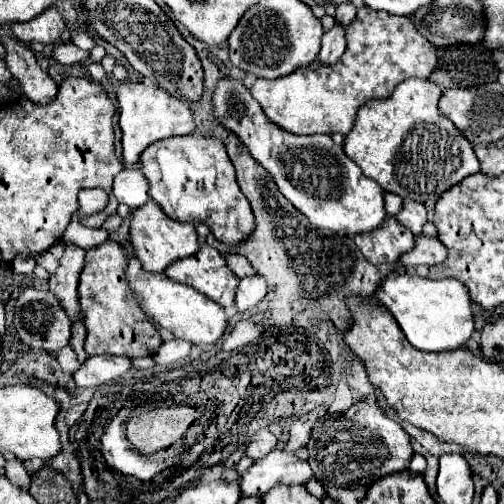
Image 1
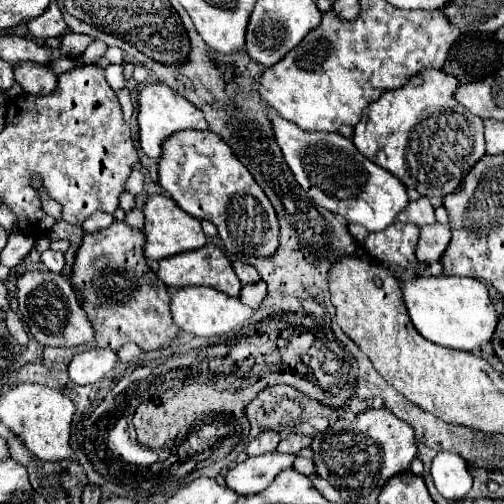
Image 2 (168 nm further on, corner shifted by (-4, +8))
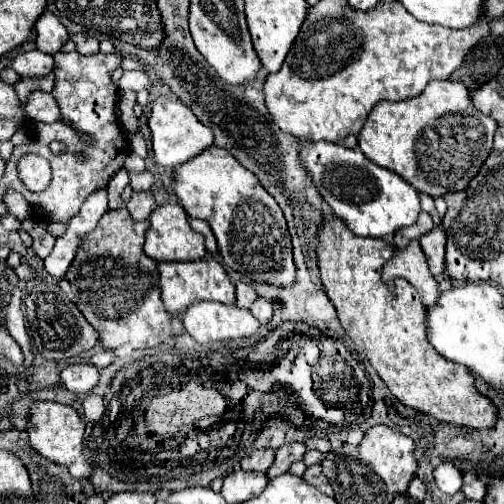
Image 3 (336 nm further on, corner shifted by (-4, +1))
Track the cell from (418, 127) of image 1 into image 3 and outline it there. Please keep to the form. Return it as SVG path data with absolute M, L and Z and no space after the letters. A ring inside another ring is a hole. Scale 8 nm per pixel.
M430 81L426 89L406 101L380 101L372 113L368 115L360 135L358 147L360 151L374 161L376 165L398 173L406 183L420 193L428 193L432 199L446 195L448 191L464 191L470 179L476 177L482 163L492 151L492 137L496 131L496 121L478 113L472 107L468 91L458 81Z

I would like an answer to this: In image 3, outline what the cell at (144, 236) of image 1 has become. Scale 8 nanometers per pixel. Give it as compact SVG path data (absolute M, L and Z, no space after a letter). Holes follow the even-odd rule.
M168 203L160 205L150 213L150 227L146 231L146 241L144 241L144 253L154 259L156 263L160 261L196 261L206 257L204 249L204 237L196 233L190 223L186 211L178 203Z

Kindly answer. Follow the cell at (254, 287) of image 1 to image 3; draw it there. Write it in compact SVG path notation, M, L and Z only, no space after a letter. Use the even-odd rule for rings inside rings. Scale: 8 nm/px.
M258 297L258 299L254 301L254 305L250 307L250 311L252 311L252 315L254 315L260 323L266 323L266 321L272 317L272 303L266 301L266 299L262 299L262 297Z

